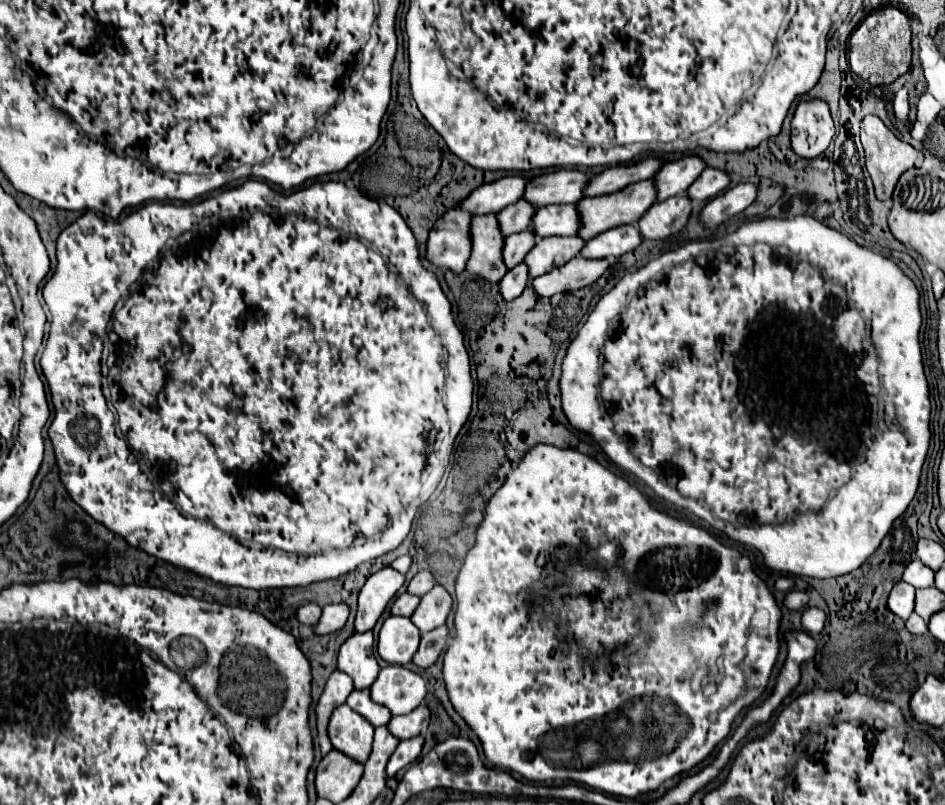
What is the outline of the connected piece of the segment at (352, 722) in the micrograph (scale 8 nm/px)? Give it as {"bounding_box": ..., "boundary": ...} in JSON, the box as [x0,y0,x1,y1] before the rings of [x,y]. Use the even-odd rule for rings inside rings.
{"bounding_box":[328,704,374,764],"boundary":[[[342,704],[332,712],[328,736],[338,752],[364,764],[372,748],[374,728],[370,728],[370,724],[366,724],[366,720],[362,720],[362,716],[358,716],[350,706]]]}

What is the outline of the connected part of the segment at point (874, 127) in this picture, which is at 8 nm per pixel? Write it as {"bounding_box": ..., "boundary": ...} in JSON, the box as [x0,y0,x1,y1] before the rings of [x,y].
{"bounding_box":[862,116,922,200],"boundary":[[[866,116],[862,120],[862,146],[864,146],[864,154],[866,154],[866,168],[874,180],[874,188],[876,188],[876,198],[878,200],[890,200],[894,186],[898,182],[898,178],[914,168],[914,166],[922,166],[922,152],[914,150],[910,144],[898,140],[878,116]]]}

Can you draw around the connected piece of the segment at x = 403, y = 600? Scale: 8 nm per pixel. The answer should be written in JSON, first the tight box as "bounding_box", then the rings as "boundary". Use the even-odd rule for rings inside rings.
{"bounding_box":[390,592,420,616],"boundary":[[[404,592],[404,594],[400,594],[400,596],[396,598],[396,602],[392,604],[390,612],[392,612],[394,616],[412,616],[412,612],[414,612],[416,606],[418,606],[418,602],[420,602],[418,596],[410,596],[408,592]]]}

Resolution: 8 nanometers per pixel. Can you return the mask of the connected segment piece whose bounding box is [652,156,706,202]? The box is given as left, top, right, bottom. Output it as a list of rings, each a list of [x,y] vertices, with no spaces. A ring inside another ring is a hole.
[[[684,156],[680,160],[666,162],[652,178],[658,192],[656,202],[662,202],[670,196],[682,196],[704,168],[706,164],[696,156]]]

